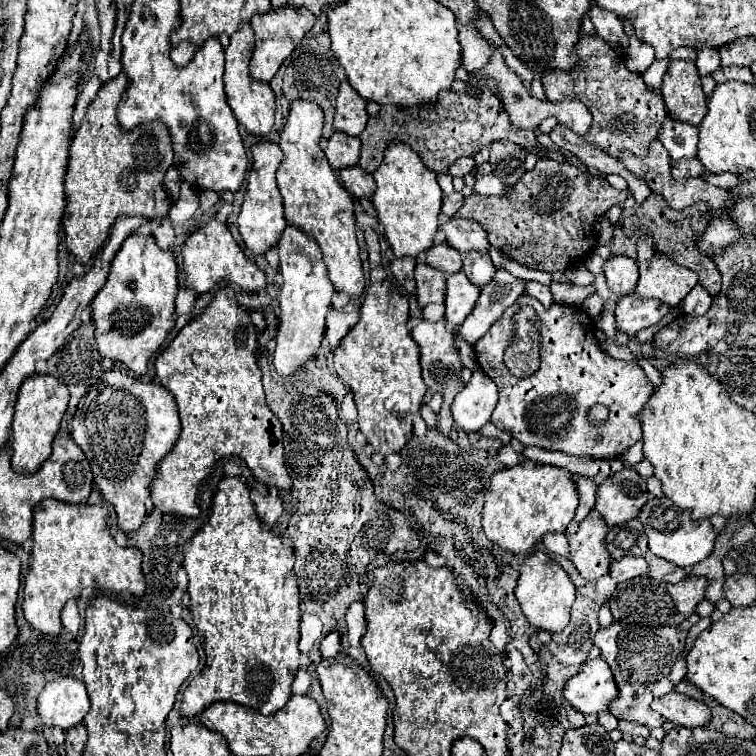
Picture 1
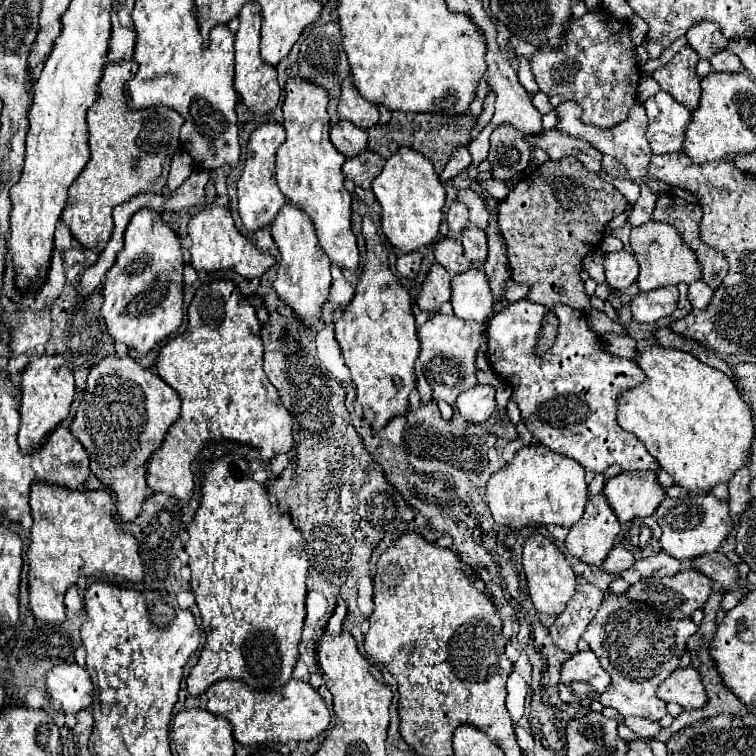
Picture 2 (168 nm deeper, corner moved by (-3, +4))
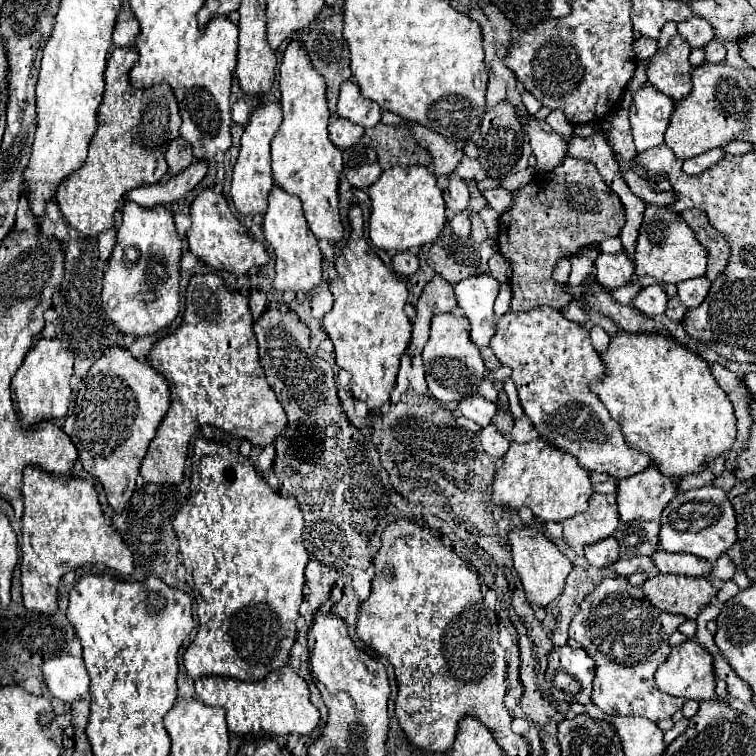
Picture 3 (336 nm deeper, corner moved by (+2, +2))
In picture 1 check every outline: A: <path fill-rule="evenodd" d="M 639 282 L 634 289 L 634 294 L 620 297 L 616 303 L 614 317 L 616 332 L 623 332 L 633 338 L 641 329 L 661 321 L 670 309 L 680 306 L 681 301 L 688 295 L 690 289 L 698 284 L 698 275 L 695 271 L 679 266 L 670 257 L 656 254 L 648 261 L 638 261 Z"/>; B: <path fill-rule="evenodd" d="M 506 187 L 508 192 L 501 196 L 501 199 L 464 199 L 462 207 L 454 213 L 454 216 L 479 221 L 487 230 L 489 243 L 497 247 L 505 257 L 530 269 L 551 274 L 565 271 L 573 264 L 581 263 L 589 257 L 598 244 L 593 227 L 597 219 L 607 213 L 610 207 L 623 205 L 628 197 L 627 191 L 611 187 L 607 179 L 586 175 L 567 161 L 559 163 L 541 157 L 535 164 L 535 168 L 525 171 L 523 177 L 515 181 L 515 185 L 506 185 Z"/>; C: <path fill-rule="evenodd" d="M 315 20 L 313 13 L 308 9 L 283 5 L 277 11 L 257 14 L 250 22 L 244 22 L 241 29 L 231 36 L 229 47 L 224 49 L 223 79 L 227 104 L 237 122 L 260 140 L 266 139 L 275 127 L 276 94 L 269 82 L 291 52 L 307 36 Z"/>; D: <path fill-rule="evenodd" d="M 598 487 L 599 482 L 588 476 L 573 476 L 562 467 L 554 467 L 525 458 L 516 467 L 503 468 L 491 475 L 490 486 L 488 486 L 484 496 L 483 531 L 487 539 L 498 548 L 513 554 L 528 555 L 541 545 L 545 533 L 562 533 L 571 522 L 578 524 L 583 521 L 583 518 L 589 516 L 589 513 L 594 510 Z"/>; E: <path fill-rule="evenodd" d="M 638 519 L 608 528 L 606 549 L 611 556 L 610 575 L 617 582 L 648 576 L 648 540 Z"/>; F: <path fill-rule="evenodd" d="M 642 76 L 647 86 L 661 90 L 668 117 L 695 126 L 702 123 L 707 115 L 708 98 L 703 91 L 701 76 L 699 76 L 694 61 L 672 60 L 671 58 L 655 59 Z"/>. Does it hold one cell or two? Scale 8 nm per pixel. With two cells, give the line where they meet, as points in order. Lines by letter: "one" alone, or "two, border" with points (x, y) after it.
A: two, border (635, 293), (644, 297), (658, 298), (671, 308)
B: one
C: two, border (250, 22), (254, 36), (254, 47), (248, 61), (248, 72), (253, 78), (268, 83)
D: two, border (574, 476), (573, 480), (578, 498), (573, 517), (574, 521)
E: two, border (645, 558), (643, 556), (623, 556), (612, 560)
F: two, border (671, 59), (662, 75), (660, 88)

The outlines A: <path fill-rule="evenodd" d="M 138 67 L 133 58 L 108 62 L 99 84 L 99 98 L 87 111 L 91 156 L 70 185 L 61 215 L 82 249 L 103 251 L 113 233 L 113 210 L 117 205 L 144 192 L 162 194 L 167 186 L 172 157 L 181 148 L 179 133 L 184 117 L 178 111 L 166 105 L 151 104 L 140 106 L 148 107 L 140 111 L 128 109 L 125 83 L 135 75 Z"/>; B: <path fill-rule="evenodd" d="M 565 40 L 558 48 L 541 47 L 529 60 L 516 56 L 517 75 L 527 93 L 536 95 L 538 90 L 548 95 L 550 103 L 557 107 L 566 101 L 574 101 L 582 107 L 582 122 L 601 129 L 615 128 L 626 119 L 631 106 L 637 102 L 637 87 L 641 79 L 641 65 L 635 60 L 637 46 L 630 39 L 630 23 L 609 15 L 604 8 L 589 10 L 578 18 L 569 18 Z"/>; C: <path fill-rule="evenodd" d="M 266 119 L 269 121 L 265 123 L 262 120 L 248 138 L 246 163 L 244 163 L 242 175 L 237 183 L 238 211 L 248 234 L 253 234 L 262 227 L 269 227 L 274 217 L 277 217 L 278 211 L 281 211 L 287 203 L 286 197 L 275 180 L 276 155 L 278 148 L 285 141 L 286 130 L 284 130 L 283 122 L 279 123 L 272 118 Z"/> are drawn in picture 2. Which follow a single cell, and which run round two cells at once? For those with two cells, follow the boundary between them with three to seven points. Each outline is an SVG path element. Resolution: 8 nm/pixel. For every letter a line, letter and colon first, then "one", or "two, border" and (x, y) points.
A: one
B: two, border (529, 60), (529, 69), (539, 89)
C: one

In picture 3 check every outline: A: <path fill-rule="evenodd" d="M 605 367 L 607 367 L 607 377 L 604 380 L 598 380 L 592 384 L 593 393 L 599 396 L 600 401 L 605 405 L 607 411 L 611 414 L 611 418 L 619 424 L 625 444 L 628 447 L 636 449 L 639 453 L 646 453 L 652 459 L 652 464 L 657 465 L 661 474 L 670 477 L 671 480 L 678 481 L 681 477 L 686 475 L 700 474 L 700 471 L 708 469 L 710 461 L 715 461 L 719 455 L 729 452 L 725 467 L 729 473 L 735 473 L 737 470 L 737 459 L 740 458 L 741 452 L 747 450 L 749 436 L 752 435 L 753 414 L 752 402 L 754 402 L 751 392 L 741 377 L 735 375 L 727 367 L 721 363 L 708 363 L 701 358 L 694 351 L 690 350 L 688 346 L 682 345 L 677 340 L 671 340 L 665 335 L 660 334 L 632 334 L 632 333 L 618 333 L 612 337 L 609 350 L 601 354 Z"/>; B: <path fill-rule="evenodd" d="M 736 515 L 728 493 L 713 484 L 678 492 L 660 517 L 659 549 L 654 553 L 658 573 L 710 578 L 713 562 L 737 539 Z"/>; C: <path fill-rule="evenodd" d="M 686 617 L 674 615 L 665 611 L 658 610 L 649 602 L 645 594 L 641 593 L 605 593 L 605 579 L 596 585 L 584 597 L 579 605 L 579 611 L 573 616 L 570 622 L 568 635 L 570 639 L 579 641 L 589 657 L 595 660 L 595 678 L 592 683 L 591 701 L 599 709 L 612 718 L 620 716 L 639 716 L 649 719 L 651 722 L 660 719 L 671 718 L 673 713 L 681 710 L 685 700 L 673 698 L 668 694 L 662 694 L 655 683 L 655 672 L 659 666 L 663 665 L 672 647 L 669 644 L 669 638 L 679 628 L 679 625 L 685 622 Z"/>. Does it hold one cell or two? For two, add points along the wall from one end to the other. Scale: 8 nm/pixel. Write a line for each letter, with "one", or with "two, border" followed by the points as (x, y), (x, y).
A: two, border (708, 363), (708, 369), (730, 400), (736, 419), (735, 440), (727, 451)
B: two, border (659, 549), (673, 553), (685, 552), (695, 554), (712, 563)
C: one

